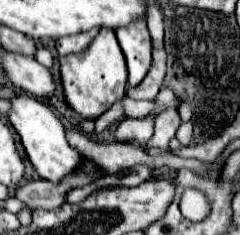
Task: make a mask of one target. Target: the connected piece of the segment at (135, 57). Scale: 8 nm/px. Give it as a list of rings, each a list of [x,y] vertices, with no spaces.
[[[134,22],[116,30],[120,48],[128,64],[128,86],[138,86],[152,62],[152,44],[146,22]]]

